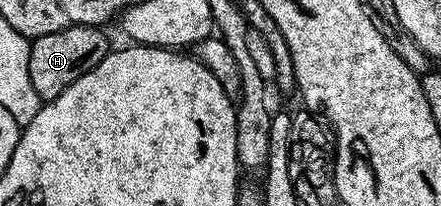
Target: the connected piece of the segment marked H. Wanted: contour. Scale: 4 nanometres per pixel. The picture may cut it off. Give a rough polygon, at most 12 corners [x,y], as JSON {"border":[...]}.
{"border":[[104,28],[32,38],[31,87],[54,101],[111,51]]}

